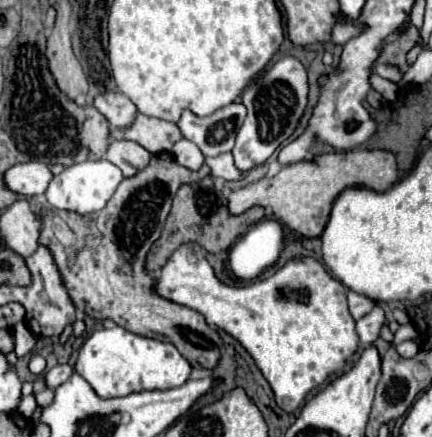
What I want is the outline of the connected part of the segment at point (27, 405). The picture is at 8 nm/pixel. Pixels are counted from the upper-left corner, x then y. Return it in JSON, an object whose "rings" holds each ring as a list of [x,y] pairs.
{"rings":[[[30,394],[26,397],[23,397],[22,402],[17,410],[21,416],[30,419],[36,407],[37,405],[35,402],[35,397],[33,394]]]}

